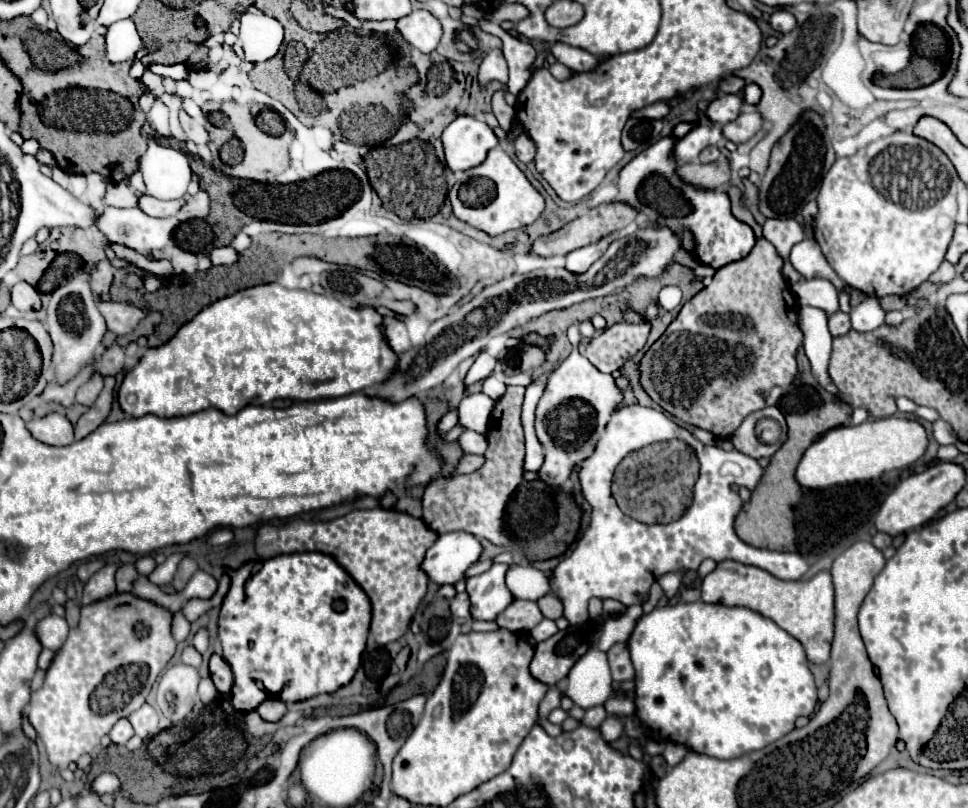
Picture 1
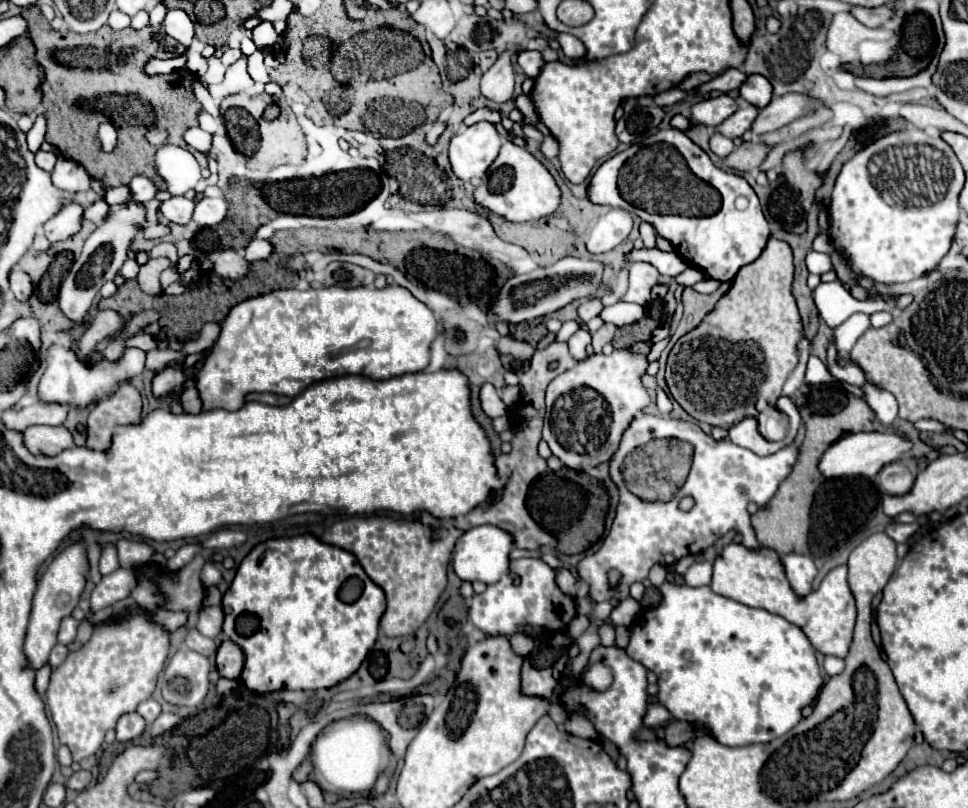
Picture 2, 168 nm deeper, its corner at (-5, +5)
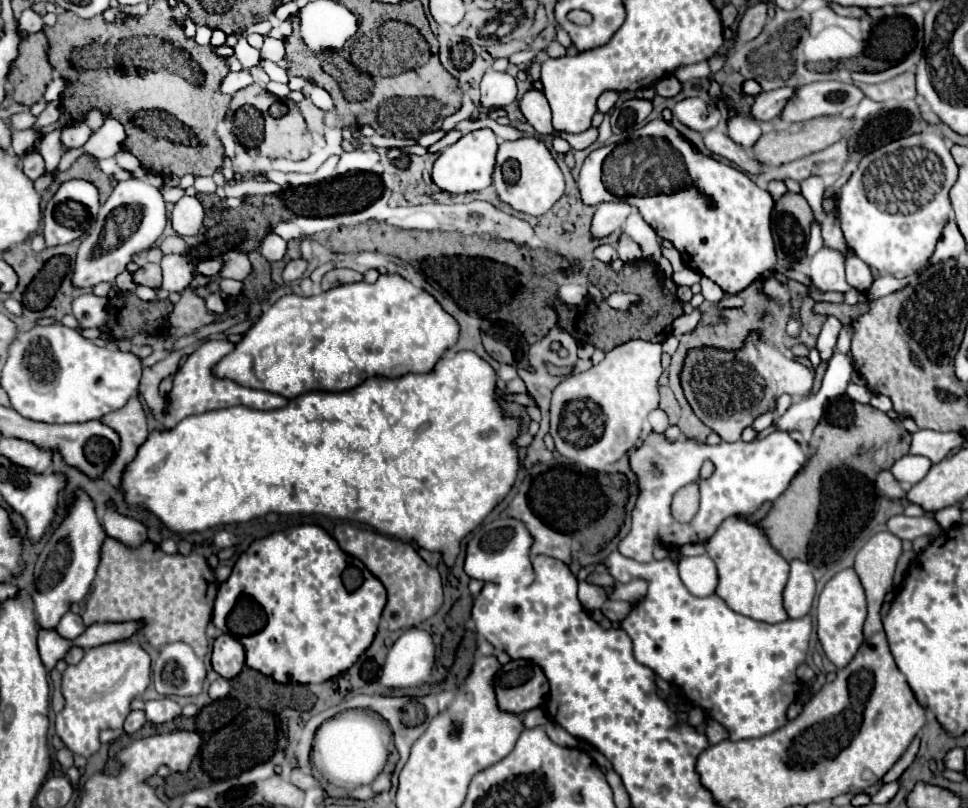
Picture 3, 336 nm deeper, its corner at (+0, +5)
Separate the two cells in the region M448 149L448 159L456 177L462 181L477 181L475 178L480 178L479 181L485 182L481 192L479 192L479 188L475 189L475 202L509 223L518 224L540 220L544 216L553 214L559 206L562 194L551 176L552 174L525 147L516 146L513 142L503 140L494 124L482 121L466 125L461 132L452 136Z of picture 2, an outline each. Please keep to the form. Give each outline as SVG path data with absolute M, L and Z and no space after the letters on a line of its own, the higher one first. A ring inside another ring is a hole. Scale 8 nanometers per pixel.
M487 121L466 125L451 138L448 159L455 176L462 181L483 180L497 158L503 137L494 124Z
M503 140L497 158L491 163L487 175L482 180L485 186L481 188L481 192L479 188L475 189L474 199L477 204L509 223L537 221L553 214L562 198L560 188L551 175L541 161L525 147Z

